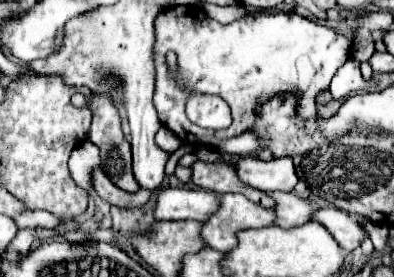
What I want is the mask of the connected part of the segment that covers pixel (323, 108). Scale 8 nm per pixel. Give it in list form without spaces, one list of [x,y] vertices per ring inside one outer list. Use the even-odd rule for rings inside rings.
[[[329,90],[319,93],[318,96],[316,97],[318,119],[319,121],[328,120],[338,112],[340,104],[338,101],[332,101]],[[320,94],[324,94],[326,100],[322,100],[322,102],[318,104],[318,96],[320,96]]]

